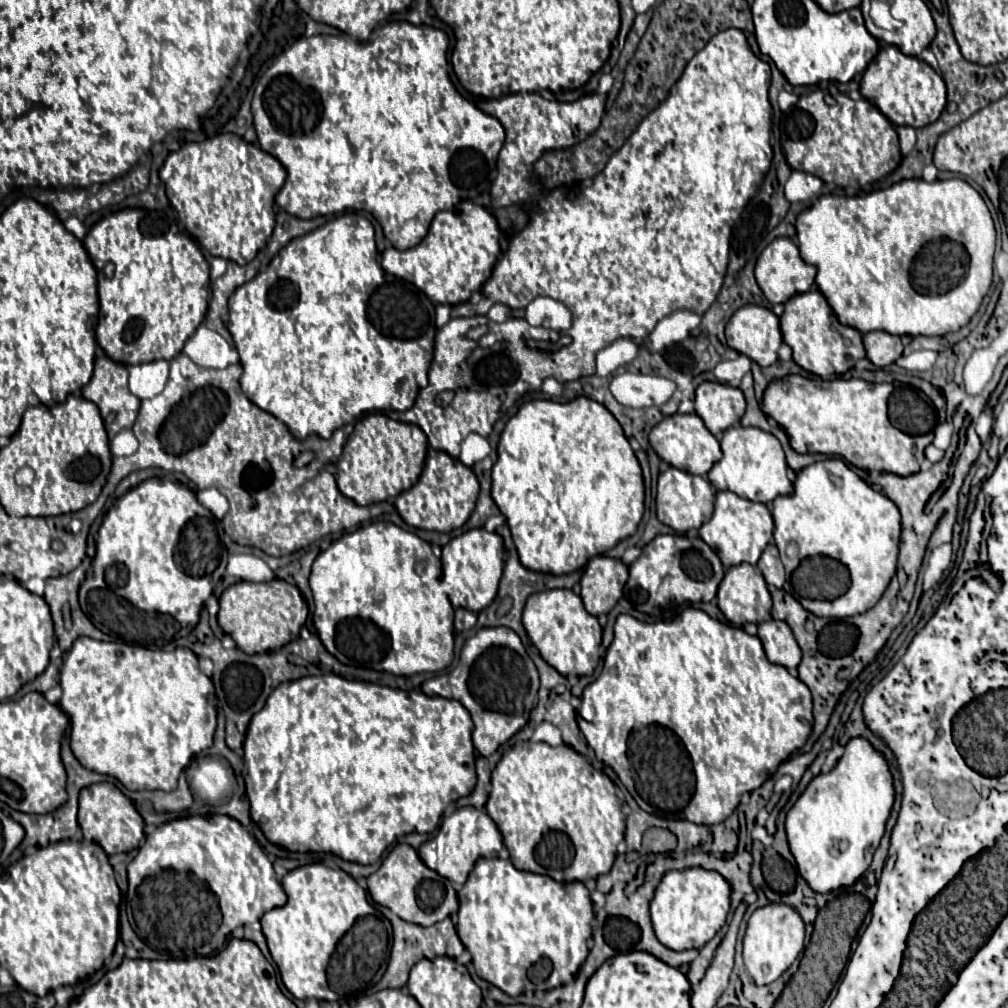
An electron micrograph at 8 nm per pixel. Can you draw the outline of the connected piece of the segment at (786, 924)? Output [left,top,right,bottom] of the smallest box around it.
[743,903,805,985]

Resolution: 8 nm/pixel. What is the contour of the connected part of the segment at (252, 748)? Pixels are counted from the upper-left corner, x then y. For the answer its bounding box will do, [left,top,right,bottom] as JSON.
[243,673,475,865]

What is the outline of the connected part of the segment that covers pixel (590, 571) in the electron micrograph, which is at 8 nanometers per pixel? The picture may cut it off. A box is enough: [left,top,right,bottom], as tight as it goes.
[579,555,627,615]

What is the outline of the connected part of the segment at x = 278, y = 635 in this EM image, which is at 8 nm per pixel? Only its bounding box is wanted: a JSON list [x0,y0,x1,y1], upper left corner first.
[219,579,309,655]

